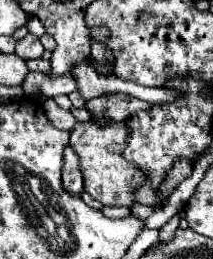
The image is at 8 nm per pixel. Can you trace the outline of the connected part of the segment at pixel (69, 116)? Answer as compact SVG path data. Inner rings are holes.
M47 99L47 101L43 103L43 109L45 109L45 113L49 115L49 121L51 121L55 127L59 127L59 129L71 131L73 125L77 123L77 119L73 117L73 113L61 109L53 99Z

